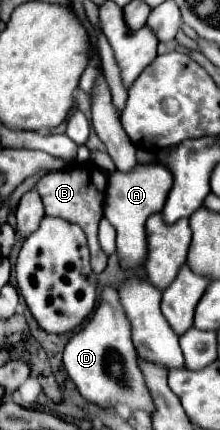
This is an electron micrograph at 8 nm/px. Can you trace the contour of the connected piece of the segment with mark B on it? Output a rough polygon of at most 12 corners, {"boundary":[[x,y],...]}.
{"boundary":[[91,161],[47,173],[35,185],[45,215],[77,223],[91,267],[107,255],[97,241],[107,175]]}

